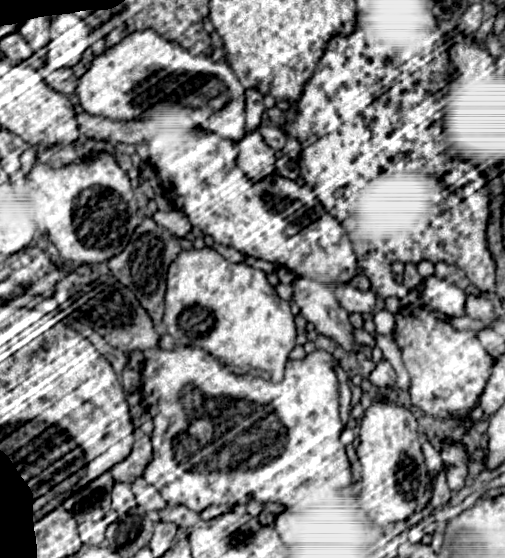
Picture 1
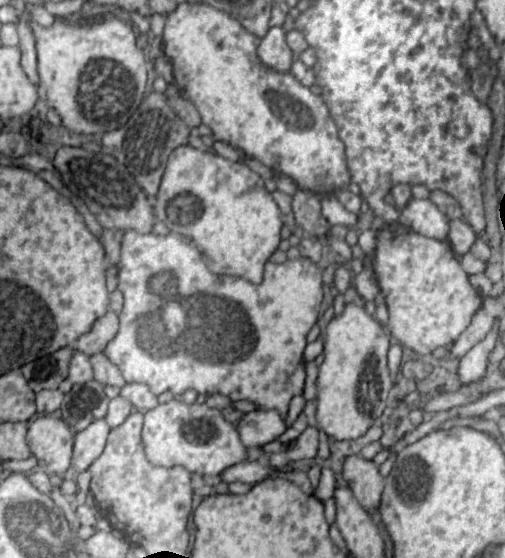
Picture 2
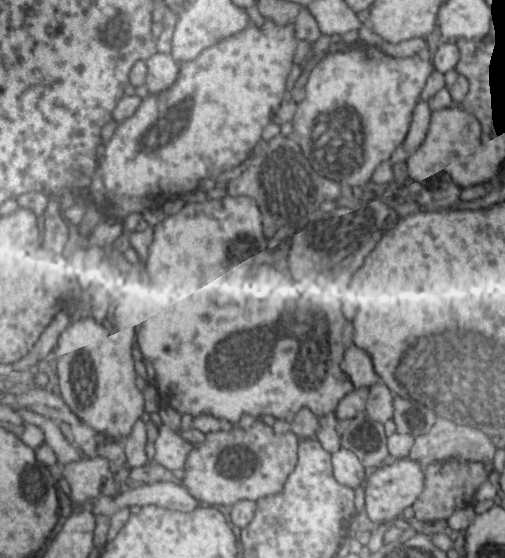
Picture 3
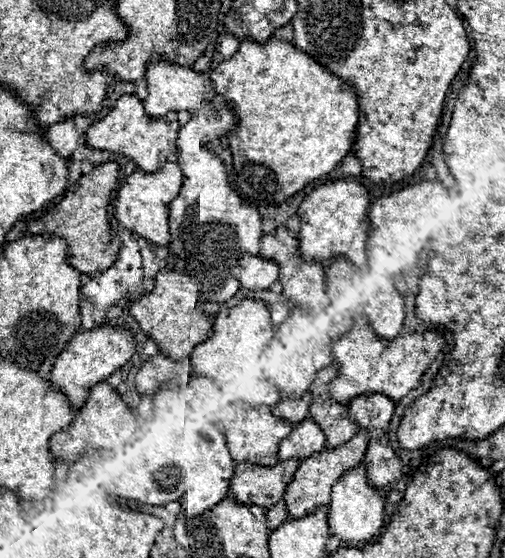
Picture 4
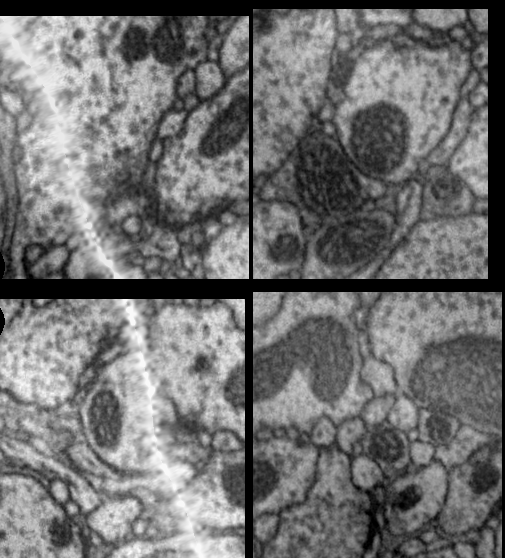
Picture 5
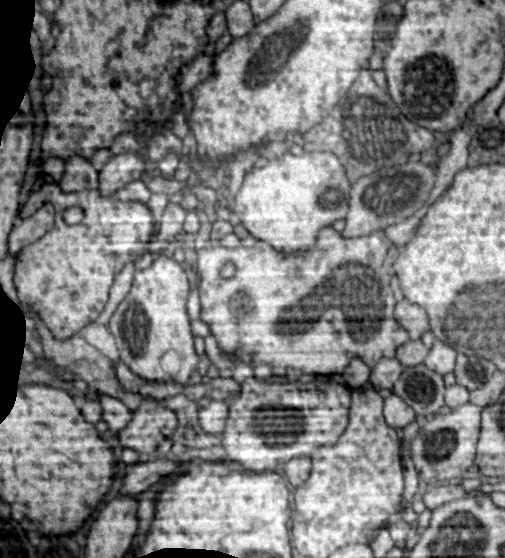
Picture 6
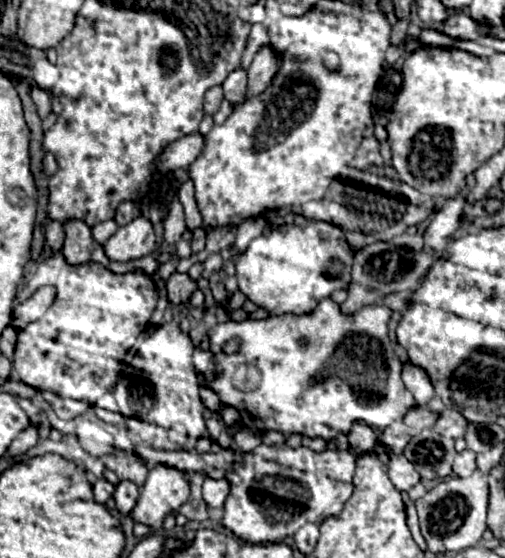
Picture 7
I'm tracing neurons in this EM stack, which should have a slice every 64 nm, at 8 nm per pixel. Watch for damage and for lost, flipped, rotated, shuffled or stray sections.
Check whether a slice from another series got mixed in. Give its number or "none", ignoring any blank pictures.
4

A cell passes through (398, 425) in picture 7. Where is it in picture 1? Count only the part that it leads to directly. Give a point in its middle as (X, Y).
(164, 533)

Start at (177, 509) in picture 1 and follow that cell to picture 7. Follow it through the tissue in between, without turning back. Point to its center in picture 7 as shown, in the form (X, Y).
(364, 441)

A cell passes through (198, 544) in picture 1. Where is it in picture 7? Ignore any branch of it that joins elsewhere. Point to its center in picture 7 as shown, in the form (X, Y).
(275, 490)

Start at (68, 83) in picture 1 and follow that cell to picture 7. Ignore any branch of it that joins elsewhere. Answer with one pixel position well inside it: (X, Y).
(429, 7)

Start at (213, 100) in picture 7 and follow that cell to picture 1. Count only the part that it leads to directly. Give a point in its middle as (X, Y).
(273, 136)

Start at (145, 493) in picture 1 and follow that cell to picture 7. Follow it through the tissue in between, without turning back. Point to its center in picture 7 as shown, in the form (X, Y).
(421, 417)

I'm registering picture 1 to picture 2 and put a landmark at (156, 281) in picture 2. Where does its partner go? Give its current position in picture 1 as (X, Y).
(179, 395)

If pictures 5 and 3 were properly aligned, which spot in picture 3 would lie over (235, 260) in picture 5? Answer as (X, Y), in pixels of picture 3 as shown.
(178, 250)

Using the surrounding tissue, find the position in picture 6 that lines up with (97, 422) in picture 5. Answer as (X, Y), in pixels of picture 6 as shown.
(128, 340)

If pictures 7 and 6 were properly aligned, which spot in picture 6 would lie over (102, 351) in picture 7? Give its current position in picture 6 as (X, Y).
(97, 275)

